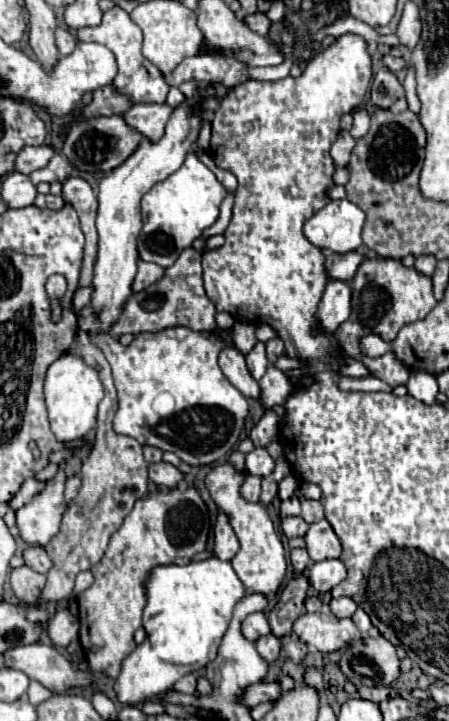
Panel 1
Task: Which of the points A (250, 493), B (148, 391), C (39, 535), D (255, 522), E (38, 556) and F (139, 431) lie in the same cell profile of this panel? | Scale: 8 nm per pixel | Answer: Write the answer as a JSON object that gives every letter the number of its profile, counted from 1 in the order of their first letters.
{"A":1,"B":2,"C":3,"D":4,"E":5,"F":2}

